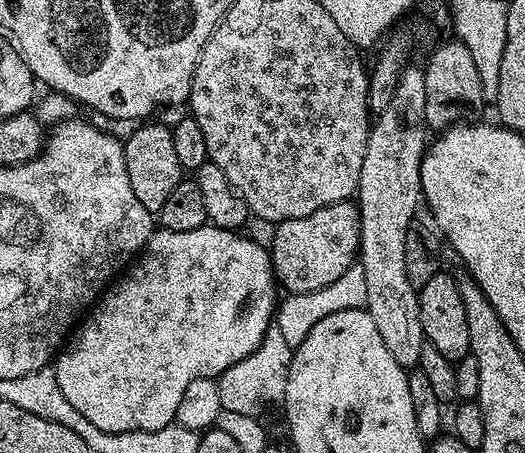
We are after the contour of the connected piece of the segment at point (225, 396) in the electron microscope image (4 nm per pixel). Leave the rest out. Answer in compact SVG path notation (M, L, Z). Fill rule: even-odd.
M274 325L269 326L258 348L246 359L232 364L216 379L219 383L218 397L222 402L222 411L255 417L262 413L264 405L281 402L289 383L294 353L295 350L285 342L281 332Z

